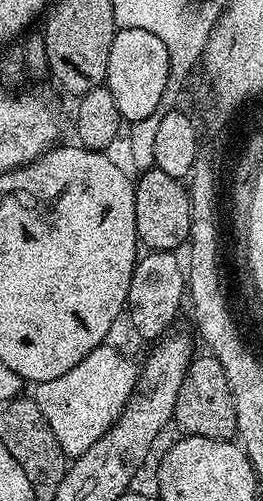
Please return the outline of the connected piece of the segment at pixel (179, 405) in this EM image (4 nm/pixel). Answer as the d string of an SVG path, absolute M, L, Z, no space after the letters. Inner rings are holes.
M212 355L194 356L187 367L183 387L179 387L179 399L175 399L173 421L182 434L216 441L228 441L237 432L237 416L233 406L233 392L229 390L227 375Z

